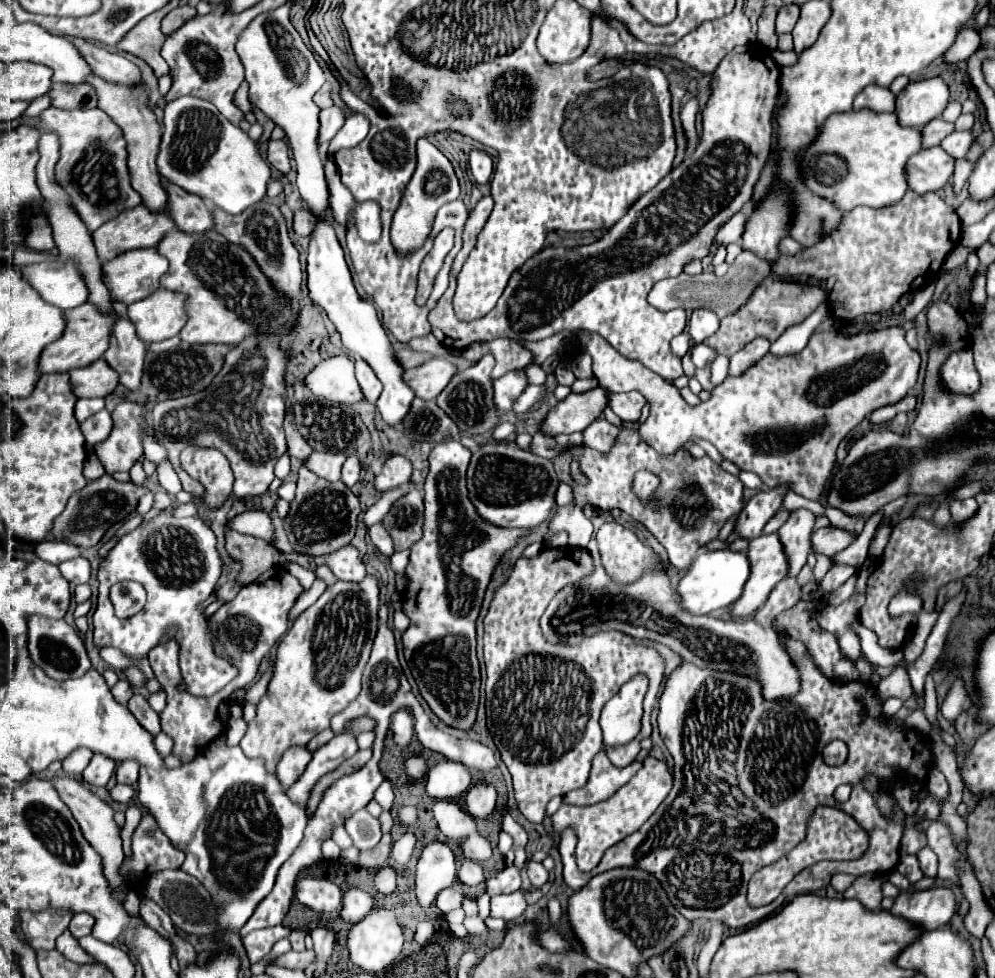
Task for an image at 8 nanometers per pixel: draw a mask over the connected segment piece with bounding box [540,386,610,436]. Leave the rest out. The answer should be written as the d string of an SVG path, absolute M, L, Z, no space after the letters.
M596 386L584 394L572 392L548 412L540 430L548 436L582 432L594 420L600 418L600 414L606 408L608 396L610 396L610 392L606 392L606 388L600 388L600 386Z

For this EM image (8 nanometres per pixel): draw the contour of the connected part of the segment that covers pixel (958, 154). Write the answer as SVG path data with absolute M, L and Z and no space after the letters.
M964 130L964 132L952 132L942 140L942 148L954 156L954 158L964 158L970 150L970 144L974 144L974 132Z

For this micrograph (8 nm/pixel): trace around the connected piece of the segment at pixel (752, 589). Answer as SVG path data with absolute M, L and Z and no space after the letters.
M766 534L750 540L750 580L744 586L742 596L732 608L734 616L746 616L756 612L770 596L772 588L786 578L788 560L778 534Z

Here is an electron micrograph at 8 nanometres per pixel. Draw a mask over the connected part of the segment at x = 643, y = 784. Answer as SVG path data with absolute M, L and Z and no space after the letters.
M648 756L644 760L644 766L634 774L634 778L626 786L622 786L614 796L610 796L608 800L602 800L602 802L596 802L590 806L562 804L558 808L558 812L552 816L552 830L558 836L562 836L562 832L566 828L576 832L576 838L578 838L576 864L582 872L590 872L600 862L600 858L608 846L612 846L618 840L626 838L628 834L636 832L656 812L656 808L668 796L670 788L672 788L672 774L670 774L668 764Z

